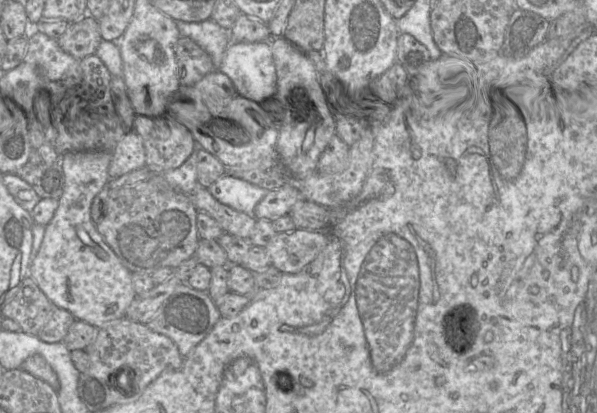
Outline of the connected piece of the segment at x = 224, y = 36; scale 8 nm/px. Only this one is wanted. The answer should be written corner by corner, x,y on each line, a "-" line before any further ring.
213,20
202,22
176,21
181,37
188,37
197,43
211,57
215,72
219,72
224,53
231,44
230,32

